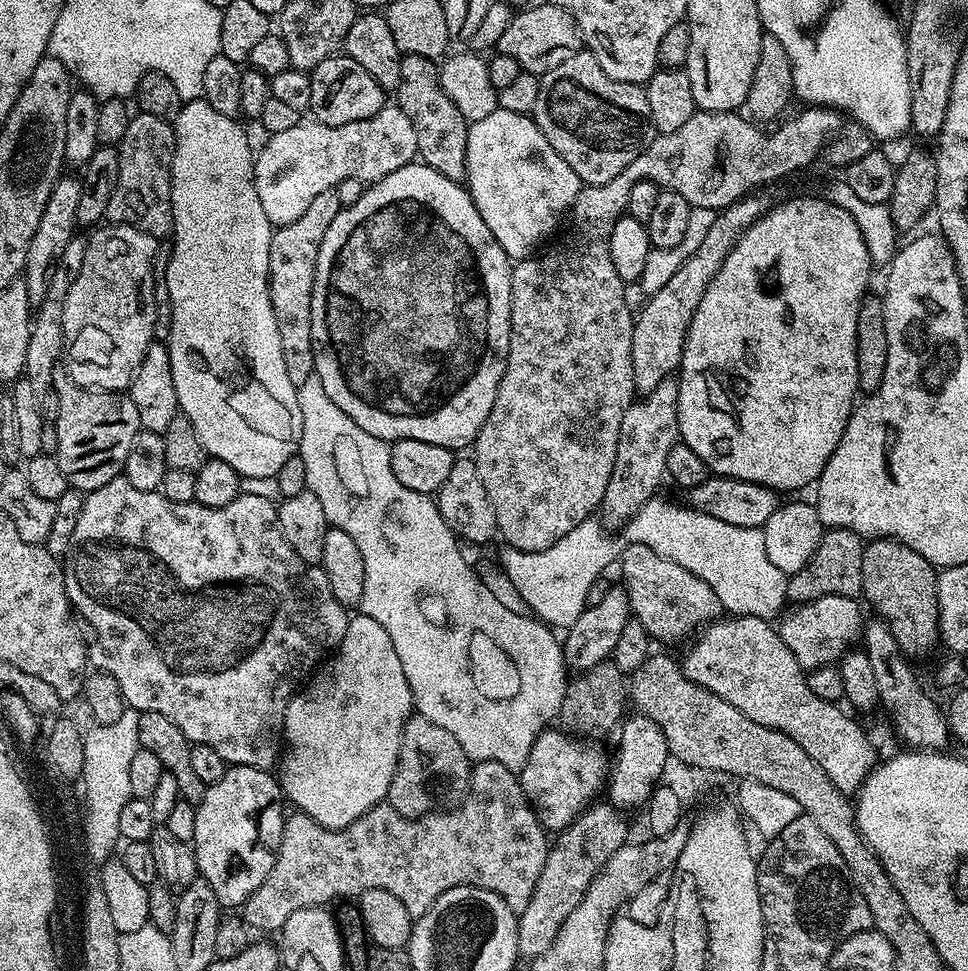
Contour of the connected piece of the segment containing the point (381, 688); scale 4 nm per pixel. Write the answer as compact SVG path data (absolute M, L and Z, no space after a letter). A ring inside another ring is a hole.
M363 614L349 619L339 648L315 676L297 691L286 706L283 738L286 751L278 768L278 779L283 795L293 809L306 813L322 827L335 830L350 826L387 797L404 727L408 717L413 715L414 703L410 682L402 670L402 662L398 662L390 634L386 634L374 618Z

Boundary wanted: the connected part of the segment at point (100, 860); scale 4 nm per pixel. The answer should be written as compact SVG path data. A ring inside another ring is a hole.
M125 707L122 718L109 724L96 724L92 729L84 732L84 774L82 785L84 784L84 800L88 803L88 821L82 824L82 839L85 843L87 855L92 855L91 862L99 866L104 864L117 851L121 843L118 821L122 818L122 810L126 807L126 802L132 800L130 790L130 762L134 754L141 748L138 742L138 718L140 713L134 708Z

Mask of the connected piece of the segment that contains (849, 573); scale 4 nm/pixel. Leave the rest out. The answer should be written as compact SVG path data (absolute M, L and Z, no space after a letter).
M828 528L820 537L816 553L792 576L788 577L787 599L793 605L808 604L823 596L859 597L863 593L862 586L862 554L865 541L857 532L849 528Z

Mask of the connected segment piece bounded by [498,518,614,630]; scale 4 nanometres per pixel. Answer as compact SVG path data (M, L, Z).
M589 518L578 526L574 526L574 530L570 530L570 534L566 534L566 538L558 538L558 542L554 542L554 546L541 552L523 552L517 548L501 547L498 563L501 568L504 568L511 582L514 582L514 587L522 594L531 613L537 619L544 621L553 629L567 630L572 627L574 622L578 622L578 618L588 607L587 594L590 586L599 576L605 575L604 567L611 560L613 563L614 552L612 556L612 546L608 542L607 535L609 536L609 533L602 527L599 519Z

